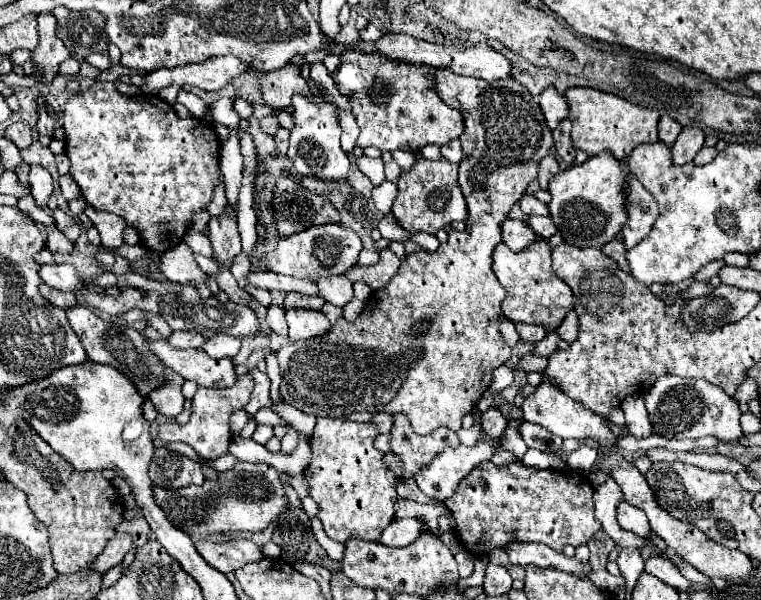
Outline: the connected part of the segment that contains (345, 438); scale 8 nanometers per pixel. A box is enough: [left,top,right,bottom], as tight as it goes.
[304,418,396,542]

